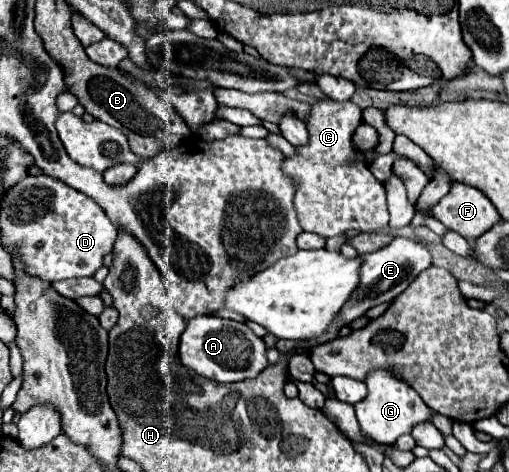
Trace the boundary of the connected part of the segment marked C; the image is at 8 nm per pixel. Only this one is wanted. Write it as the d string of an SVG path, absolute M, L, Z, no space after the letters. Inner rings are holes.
M324 97L312 105L304 123L308 127L308 143L296 147L296 153L282 161L282 173L296 181L294 209L300 227L326 239L348 229L382 231L390 221L384 183L372 175L368 165L356 161L352 143L352 135L362 123L362 109L352 101Z

